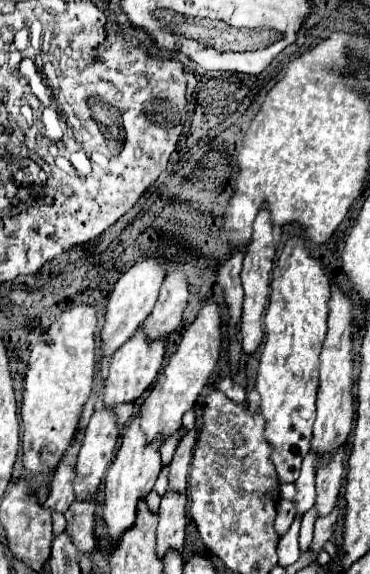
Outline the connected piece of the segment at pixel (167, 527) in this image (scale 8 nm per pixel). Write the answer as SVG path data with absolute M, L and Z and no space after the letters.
M168 492L162 498L160 512L158 512L158 558L170 550L178 548L182 552L184 546L184 528L186 528L186 496L180 496L176 492Z

